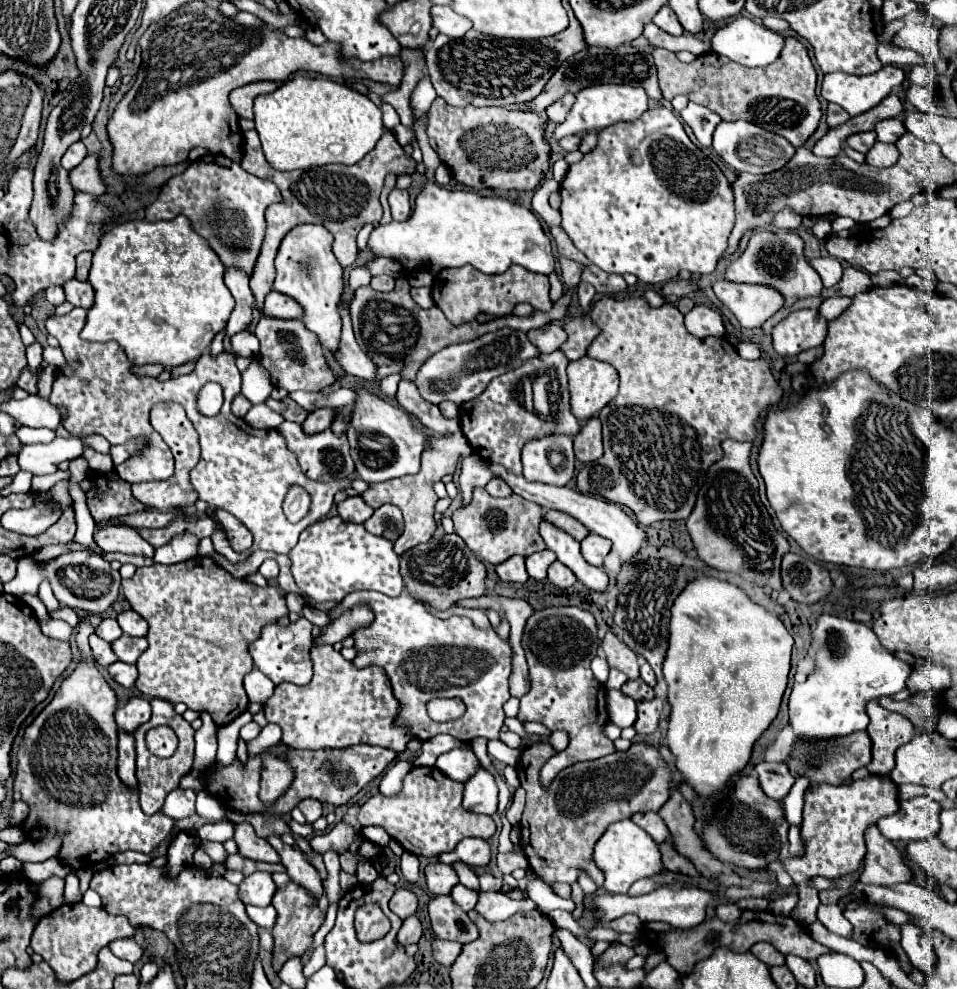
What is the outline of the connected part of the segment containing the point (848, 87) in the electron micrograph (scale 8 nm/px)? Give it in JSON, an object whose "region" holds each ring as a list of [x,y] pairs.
{"region":[[[884,65],[878,73],[874,75],[844,75],[844,73],[828,73],[822,81],[822,97],[830,103],[840,105],[846,109],[850,115],[860,115],[876,107],[884,97],[888,97],[892,91],[896,91],[904,83],[904,71],[896,65]]]}

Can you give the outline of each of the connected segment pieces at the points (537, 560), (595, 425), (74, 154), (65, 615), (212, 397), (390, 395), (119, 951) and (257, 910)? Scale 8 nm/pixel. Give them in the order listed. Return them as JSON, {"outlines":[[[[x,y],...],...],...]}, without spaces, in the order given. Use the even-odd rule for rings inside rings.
{"outlines":[[[[544,549],[544,551],[538,551],[538,553],[532,553],[530,557],[526,557],[526,569],[528,569],[528,575],[536,581],[542,581],[546,579],[546,569],[556,561],[556,555],[550,551],[550,549]]],[[[598,417],[584,421],[580,433],[574,437],[574,453],[582,463],[590,463],[602,457],[602,427]]],[[[78,141],[78,143],[74,143],[74,145],[62,155],[62,167],[70,171],[70,169],[74,169],[76,165],[80,165],[84,157],[86,157],[86,147],[84,147],[82,141]]],[[[61,605],[58,610],[49,612],[49,614],[53,619],[61,619],[68,622],[73,629],[76,629],[78,626],[79,618],[77,613],[69,607]]],[[[209,382],[200,390],[198,399],[198,410],[206,416],[214,416],[218,413],[223,404],[223,391],[220,385]]],[[[394,373],[394,375],[388,375],[380,381],[380,387],[378,387],[378,395],[386,395],[388,401],[396,401],[396,387],[400,383],[400,375]]],[[[122,937],[122,939],[114,939],[110,941],[108,945],[112,949],[114,955],[122,957],[122,959],[128,959],[132,963],[136,963],[140,957],[142,957],[142,949],[136,945],[136,941],[132,937]]],[[[268,905],[268,907],[246,907],[246,913],[260,927],[268,927],[270,929],[276,923],[276,909],[272,905]]]]}

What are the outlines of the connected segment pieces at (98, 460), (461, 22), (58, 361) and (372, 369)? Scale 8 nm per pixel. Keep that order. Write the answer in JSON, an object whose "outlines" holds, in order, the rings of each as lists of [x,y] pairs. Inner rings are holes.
{"outlines":[[[[84,445],[84,451],[82,451],[82,457],[88,461],[88,465],[90,465],[90,469],[98,469],[98,471],[110,471],[114,465],[112,465],[112,459],[110,459],[110,455],[102,455],[102,453],[98,453],[98,451],[94,451],[92,447],[88,447],[88,445]]],[[[434,5],[430,15],[432,15],[432,27],[436,27],[440,33],[444,33],[452,39],[460,39],[460,37],[464,37],[466,31],[472,29],[472,23],[466,17],[456,15],[446,5]]],[[[46,347],[44,349],[44,353],[42,353],[42,357],[44,357],[44,361],[46,363],[50,363],[50,365],[56,365],[56,367],[64,367],[66,363],[64,363],[64,355],[62,355],[62,351],[56,347]]],[[[340,301],[338,303],[338,313],[342,317],[342,335],[340,335],[340,345],[332,353],[336,363],[350,375],[360,377],[360,379],[374,379],[376,375],[376,365],[372,365],[370,357],[358,347],[354,333],[352,333],[352,323],[350,323],[350,301]]]]}

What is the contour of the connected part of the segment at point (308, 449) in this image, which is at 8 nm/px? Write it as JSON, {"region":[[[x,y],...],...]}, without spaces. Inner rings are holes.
{"region":[[[284,421],[278,425],[280,435],[286,439],[288,449],[296,455],[302,471],[314,479],[314,481],[336,481],[336,479],[346,479],[354,471],[354,463],[348,453],[348,439],[346,437],[336,437],[330,429],[316,433],[316,435],[304,435],[298,423]]]}

